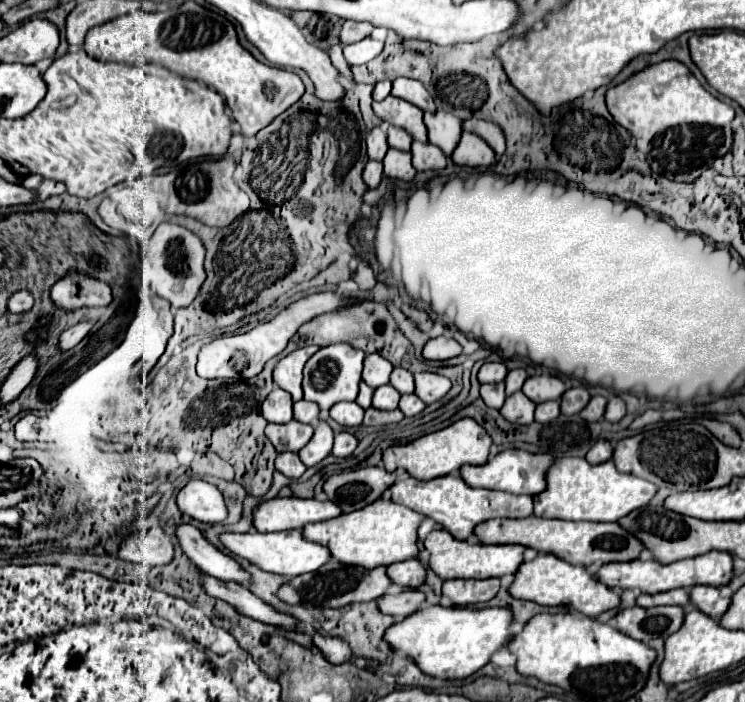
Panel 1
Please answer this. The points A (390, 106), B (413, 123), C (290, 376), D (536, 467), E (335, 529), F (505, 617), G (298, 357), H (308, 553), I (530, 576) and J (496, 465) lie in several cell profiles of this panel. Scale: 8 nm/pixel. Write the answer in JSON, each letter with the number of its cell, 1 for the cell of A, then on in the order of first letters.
{"A":1,"B":1,"C":2,"D":3,"E":4,"F":5,"G":2,"H":6,"I":7,"J":3}

